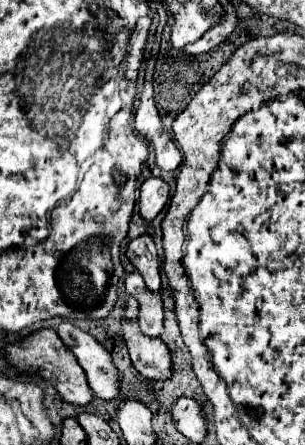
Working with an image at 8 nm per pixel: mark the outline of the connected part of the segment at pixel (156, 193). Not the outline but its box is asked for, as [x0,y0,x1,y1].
[140,179,170,221]

